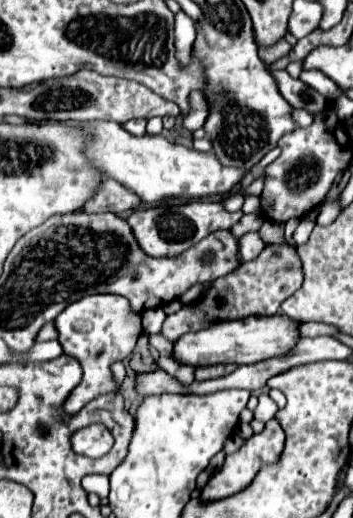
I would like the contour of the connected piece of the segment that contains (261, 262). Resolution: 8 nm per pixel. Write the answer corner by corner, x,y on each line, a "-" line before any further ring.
289,244
265,246
257,260
243,262
237,270
207,284
207,294
201,294
199,300
183,306
181,312
169,316
163,324
161,334
167,340
177,342
183,334
203,330
221,320
237,320
237,318
245,318
251,314
273,316
277,314
281,302
289,298
295,290
299,290
301,284
303,284
303,262
297,250

